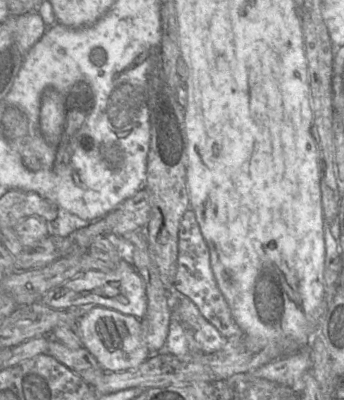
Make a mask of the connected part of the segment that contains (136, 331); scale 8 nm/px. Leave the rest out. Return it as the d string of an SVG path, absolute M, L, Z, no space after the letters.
M93 305L78 320L83 346L105 371L119 372L139 366L150 357L140 319L114 309Z

